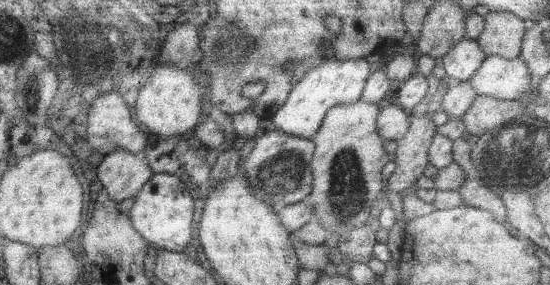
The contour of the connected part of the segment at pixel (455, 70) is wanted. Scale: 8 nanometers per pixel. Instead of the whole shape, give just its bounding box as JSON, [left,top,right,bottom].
[441,38,484,81]

